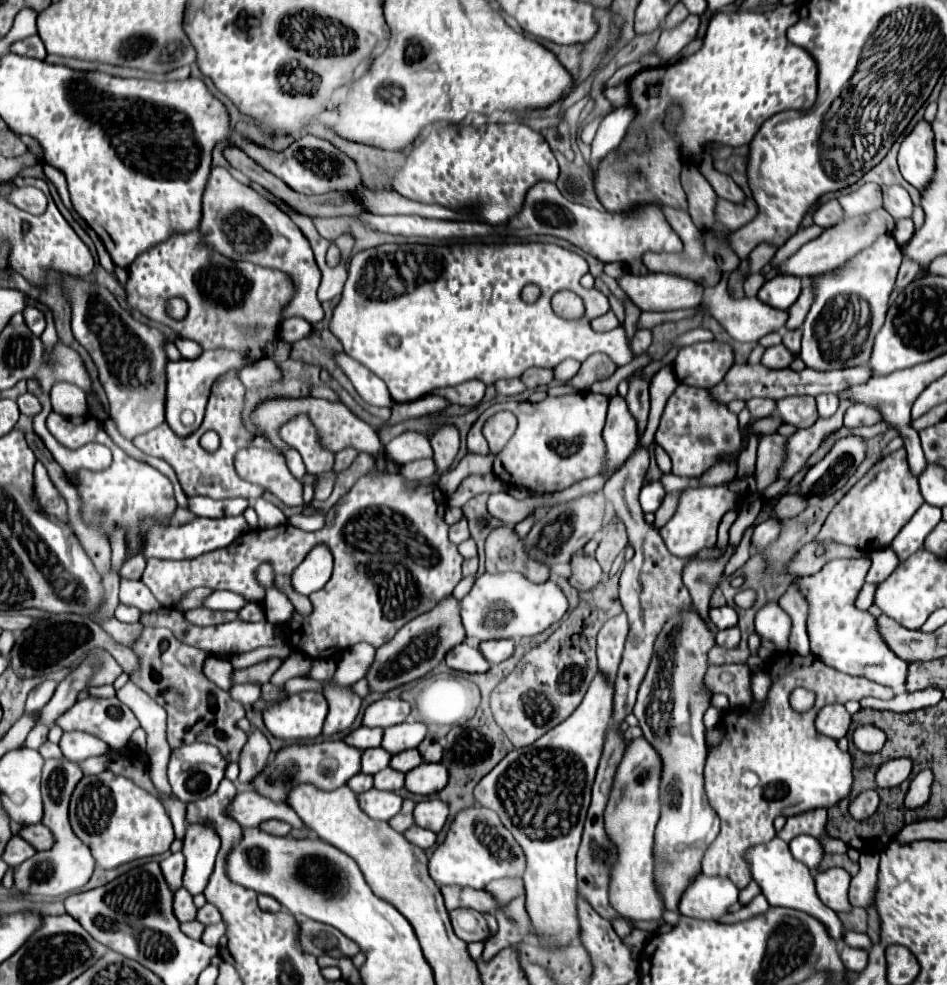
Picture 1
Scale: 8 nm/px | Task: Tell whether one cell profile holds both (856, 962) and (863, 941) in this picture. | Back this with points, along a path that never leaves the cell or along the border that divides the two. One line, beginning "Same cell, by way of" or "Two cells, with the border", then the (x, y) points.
Two cells, with the border (841, 944), (851, 946), (852, 948), (861, 948), (868, 951)

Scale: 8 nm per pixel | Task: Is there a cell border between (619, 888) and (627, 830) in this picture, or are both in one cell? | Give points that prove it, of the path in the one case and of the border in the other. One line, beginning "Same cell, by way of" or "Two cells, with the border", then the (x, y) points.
Same cell, by way of (630, 859)

